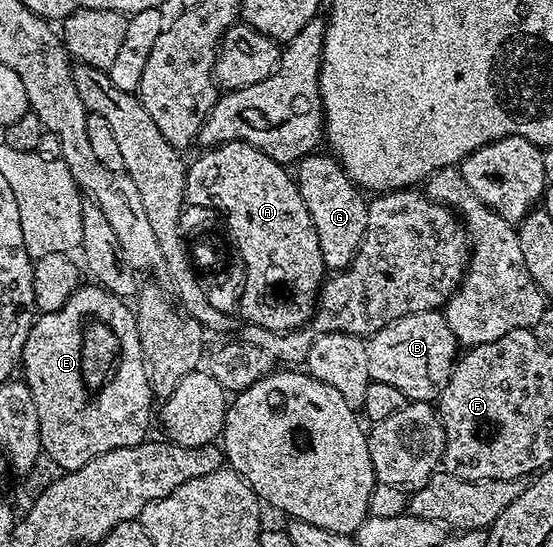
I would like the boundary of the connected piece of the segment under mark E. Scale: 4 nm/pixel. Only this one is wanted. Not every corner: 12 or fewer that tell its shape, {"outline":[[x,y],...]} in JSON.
{"outline":[[96,283],[21,353],[58,470],[146,440],[134,310]]}

